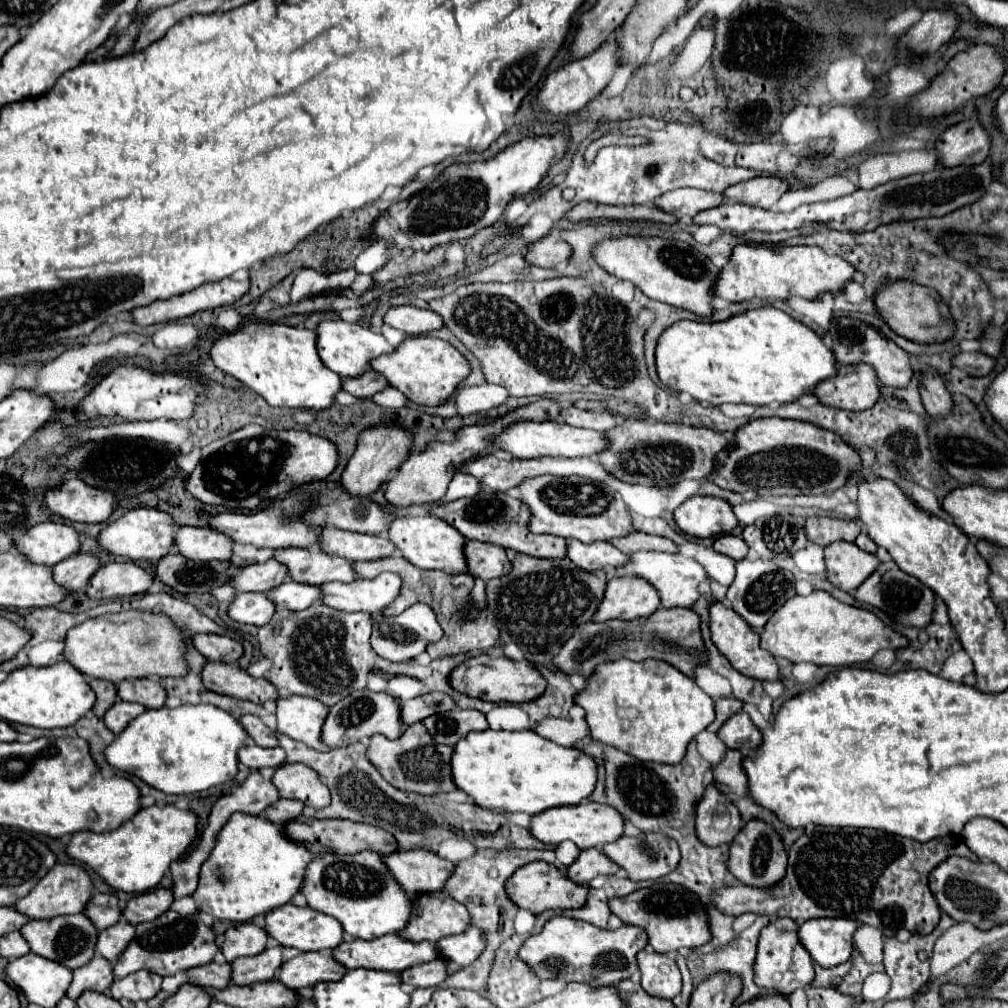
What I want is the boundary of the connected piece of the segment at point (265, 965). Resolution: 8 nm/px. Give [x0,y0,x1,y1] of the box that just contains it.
[231,946,283,986]

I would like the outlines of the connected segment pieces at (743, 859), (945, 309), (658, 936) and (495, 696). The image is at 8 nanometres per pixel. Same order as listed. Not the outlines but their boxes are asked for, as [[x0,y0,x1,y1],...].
[[729,820,787,886],[875,280,955,344],[609,882,711,954],[451,654,547,702]]

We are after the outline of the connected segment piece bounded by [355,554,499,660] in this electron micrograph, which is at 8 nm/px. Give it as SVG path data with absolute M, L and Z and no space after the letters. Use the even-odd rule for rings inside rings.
M393 554L389 558L371 560L371 562L355 562L355 570L359 572L361 578L375 578L381 572L395 572L395 574L403 576L403 588L401 588L399 600L395 600L395 604L391 604L391 606L387 606L383 610L387 616L401 614L405 608L409 608L409 606L413 606L417 602L425 602L425 604L429 604L433 608L433 612L437 614L439 624L445 630L445 636L443 636L443 642L429 644L427 652L429 652L431 660L459 656L459 654L487 652L489 648L493 648L497 644L499 628L497 628L495 620L491 620L487 616L487 606L477 610L475 604L469 598L471 590L473 590L473 578L471 576L451 576L451 574L447 574L443 570L421 570L421 568L415 568L401 554Z

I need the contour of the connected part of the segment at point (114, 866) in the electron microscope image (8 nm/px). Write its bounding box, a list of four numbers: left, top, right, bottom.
[67,804,197,894]

